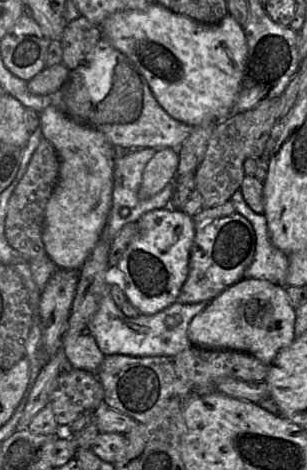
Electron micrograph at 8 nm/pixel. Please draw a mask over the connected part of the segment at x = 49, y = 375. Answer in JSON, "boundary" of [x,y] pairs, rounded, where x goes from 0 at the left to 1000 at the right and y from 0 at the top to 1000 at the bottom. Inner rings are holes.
{"boundary":[[[202,745],[169,757],[137,781],[91,845],[75,883],[55,915],[85,915],[104,889],[143,866],[156,864],[160,845],[179,823],[195,796],[195,770],[205,762]]]}

